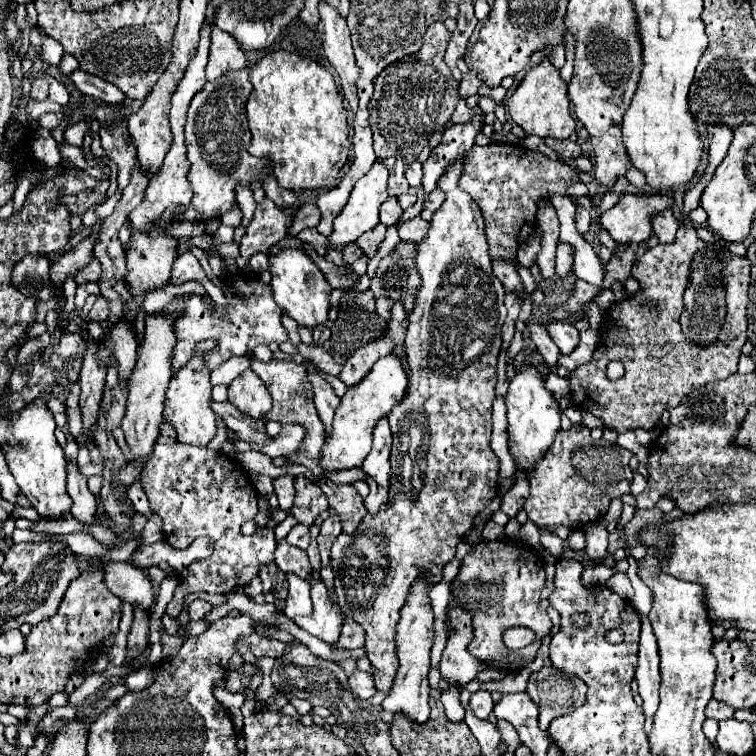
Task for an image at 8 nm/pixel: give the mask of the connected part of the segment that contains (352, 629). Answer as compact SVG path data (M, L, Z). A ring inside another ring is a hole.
M346 620L342 624L342 636L338 638L336 644L332 644L334 648L342 648L342 650L354 650L354 648L362 648L364 646L364 628L354 622L354 620Z

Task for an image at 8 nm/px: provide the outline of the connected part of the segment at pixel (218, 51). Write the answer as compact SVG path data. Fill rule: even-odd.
M214 28L212 30L212 44L210 44L210 60L206 66L208 80L216 80L222 74L230 70L244 70L246 68L246 56L242 48L228 36L228 32Z

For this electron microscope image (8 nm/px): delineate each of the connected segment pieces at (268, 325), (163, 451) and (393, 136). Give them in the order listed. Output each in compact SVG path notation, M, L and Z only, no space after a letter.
M234 278L230 280L228 286L228 304L226 306L216 306L214 310L210 310L200 296L178 296L172 304L166 306L166 312L176 310L180 304L184 306L184 316L180 316L176 320L176 348L174 348L174 360L172 360L172 370L178 372L194 354L194 346L200 340L206 338L216 338L220 342L218 350L212 350L206 356L206 364L210 370L214 370L216 366L220 366L222 362L226 362L232 356L250 356L252 350L258 344L270 344L270 342L284 342L288 338L280 316L282 310L278 308L278 304L272 300L272 292L268 284L262 284L258 278Z
M162 422L160 438L152 450L152 458L148 460L140 482L152 510L156 510L164 520L164 540L172 548L184 550L198 536L208 536L216 544L208 560L194 562L178 574L180 584L176 586L174 598L166 608L172 618L182 612L186 594L228 594L230 590L242 588L254 576L258 576L260 564L274 560L276 538L270 528L258 530L252 536L244 536L240 532L240 526L256 516L258 496L248 474L224 452L180 444L174 440L174 428Z
M444 22L430 24L424 34L422 48L416 54L404 56L404 60L390 64L374 82L374 96L368 104L370 126L374 132L374 152L384 160L390 172L390 196L402 196L408 192L408 182L404 176L406 168L418 158L430 136L446 126L460 100L458 82L444 64L450 36L452 34L446 30Z

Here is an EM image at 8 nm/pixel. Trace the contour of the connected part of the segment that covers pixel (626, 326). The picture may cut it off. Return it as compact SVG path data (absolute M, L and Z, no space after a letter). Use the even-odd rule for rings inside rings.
M682 224L672 244L658 244L656 248L646 250L646 254L634 264L632 274L638 280L640 290L604 310L600 344L596 346L592 360L576 368L572 376L566 376L570 382L572 404L578 410L582 408L600 418L604 428L612 428L620 434L636 428L652 430L662 418L662 412L678 406L690 390L736 374L740 350L748 340L746 306L752 282L748 258L728 252L724 256L718 254L718 260L724 262L722 284L726 290L726 316L720 324L720 336L702 346L688 340L680 328L680 314L684 312L682 296L690 282L688 276L692 274L692 260L696 254L706 252L708 246L698 238L696 228ZM610 360L620 360L626 370L626 374L616 382L606 378L606 364Z

